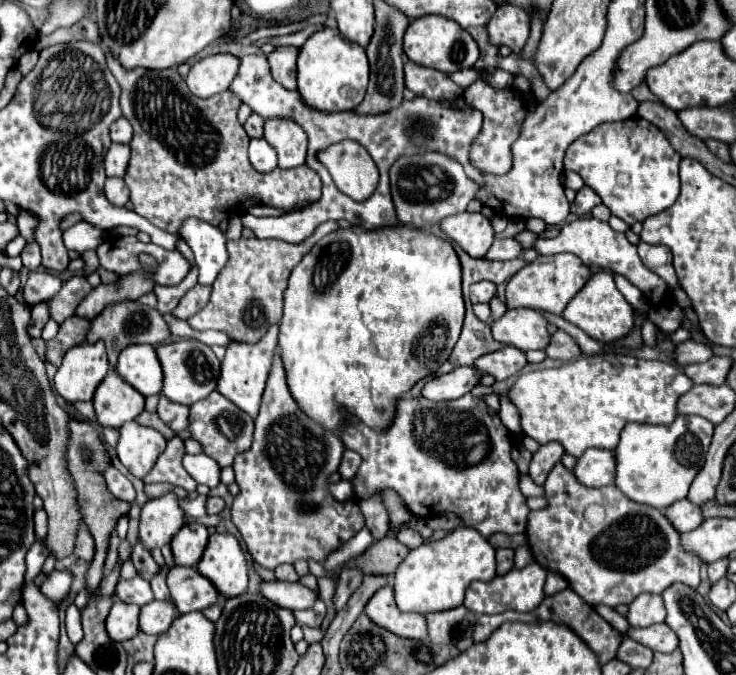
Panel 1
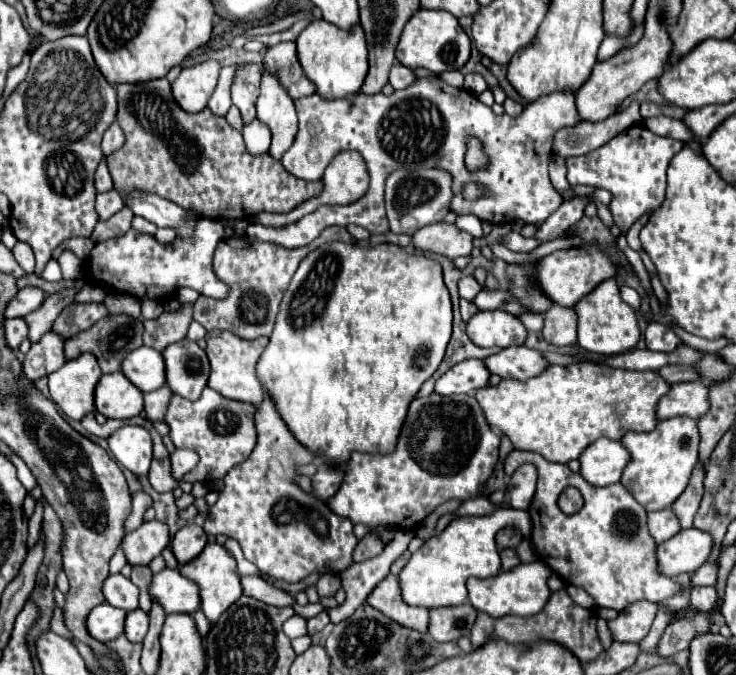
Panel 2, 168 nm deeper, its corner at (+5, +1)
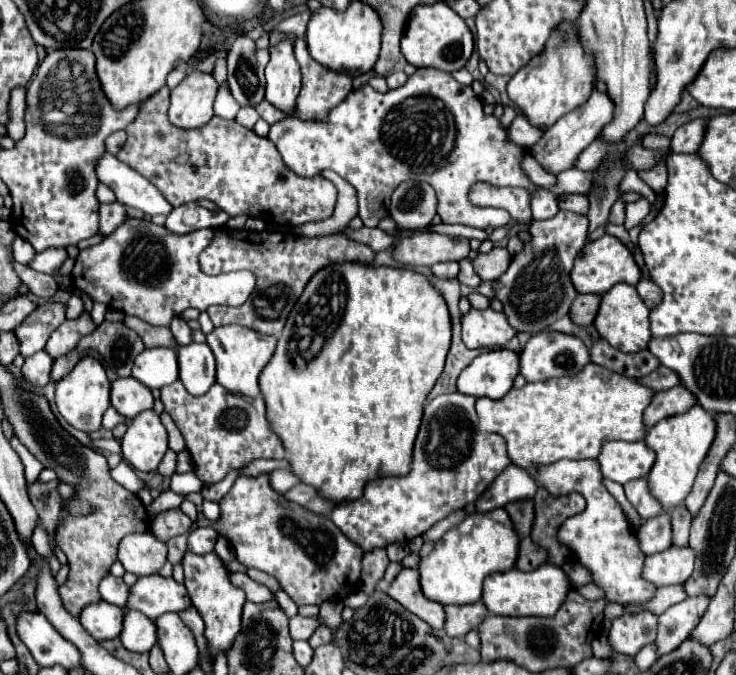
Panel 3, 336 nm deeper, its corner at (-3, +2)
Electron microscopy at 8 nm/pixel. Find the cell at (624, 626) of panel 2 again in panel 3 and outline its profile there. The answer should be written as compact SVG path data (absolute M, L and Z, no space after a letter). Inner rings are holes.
M649 611L639 615L623 615L613 621L609 645L615 653L635 657L645 645L655 641L655 621L657 617Z

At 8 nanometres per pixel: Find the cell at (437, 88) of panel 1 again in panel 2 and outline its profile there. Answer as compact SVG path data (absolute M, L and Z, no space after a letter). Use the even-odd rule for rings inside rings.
M397 64L391 68L391 74L389 74L389 82L393 88L407 88L415 82L415 72L403 64Z

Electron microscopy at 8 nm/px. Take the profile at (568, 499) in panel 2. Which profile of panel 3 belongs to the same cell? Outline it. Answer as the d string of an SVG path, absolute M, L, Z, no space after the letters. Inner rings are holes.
M539 487L533 501L535 501L535 525L531 537L539 547L549 551L549 563L563 565L569 557L569 549L557 539L557 531L565 519L585 509L585 499L579 493L553 497L545 487Z

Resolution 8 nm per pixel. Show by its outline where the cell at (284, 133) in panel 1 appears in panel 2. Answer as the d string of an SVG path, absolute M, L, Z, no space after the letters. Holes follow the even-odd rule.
M263 72L263 78L261 78L261 94L257 100L257 118L273 134L269 154L275 160L281 160L281 156L295 142L297 114L295 114L291 96L287 92L283 92L283 86L279 86L277 78L271 76L269 72Z

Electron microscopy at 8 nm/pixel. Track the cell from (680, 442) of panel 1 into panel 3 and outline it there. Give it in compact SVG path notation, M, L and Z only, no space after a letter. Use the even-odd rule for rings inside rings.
M693 405L685 413L667 417L649 429L645 443L657 453L657 459L647 475L647 481L651 493L661 501L665 511L673 511L677 505L681 505L683 497L687 497L687 493L691 491L697 469L715 439L715 429L715 415L707 413L699 405Z

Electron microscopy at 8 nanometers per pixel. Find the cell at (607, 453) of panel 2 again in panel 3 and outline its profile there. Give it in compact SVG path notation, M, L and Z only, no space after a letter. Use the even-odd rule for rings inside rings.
M609 441L603 445L603 453L597 461L605 479L625 485L627 481L641 479L651 471L655 453L645 445L645 441Z

